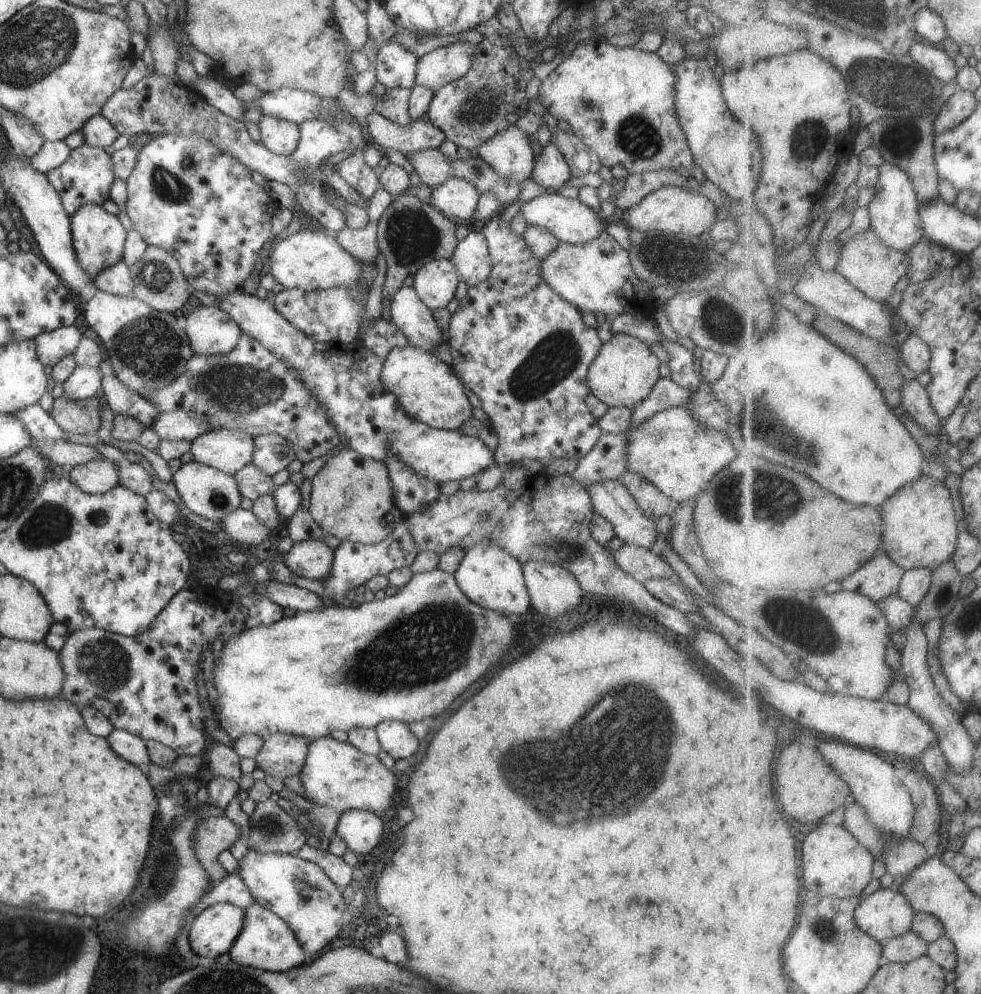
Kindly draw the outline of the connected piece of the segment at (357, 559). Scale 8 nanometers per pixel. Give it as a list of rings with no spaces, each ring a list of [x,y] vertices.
[[[404,518],[398,522],[392,534],[389,534],[382,542],[365,545],[350,541],[340,541],[336,550],[333,551],[332,570],[330,570],[328,578],[322,581],[325,592],[332,597],[336,596],[336,594],[344,596],[349,590],[362,586],[362,584],[365,584],[376,575],[387,575],[394,569],[409,567],[418,553],[416,542],[414,542]]]

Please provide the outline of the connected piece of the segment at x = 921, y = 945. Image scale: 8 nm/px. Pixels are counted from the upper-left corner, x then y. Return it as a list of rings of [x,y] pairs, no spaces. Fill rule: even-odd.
[[[912,930],[885,943],[886,961],[909,964],[929,954],[929,942]]]

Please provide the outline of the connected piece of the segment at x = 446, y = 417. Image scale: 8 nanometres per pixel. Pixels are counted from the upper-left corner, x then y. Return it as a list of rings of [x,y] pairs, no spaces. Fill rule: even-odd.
[[[396,346],[383,360],[380,380],[384,388],[396,395],[402,410],[433,429],[458,431],[472,418],[472,405],[464,392],[461,380],[449,364],[444,364],[435,354],[415,346]]]

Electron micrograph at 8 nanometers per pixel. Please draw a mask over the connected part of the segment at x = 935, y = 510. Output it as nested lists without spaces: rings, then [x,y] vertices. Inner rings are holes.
[[[924,474],[919,481],[899,490],[886,504],[884,546],[894,562],[906,570],[938,569],[955,558],[960,546],[962,518],[954,506],[952,490],[940,478]]]

